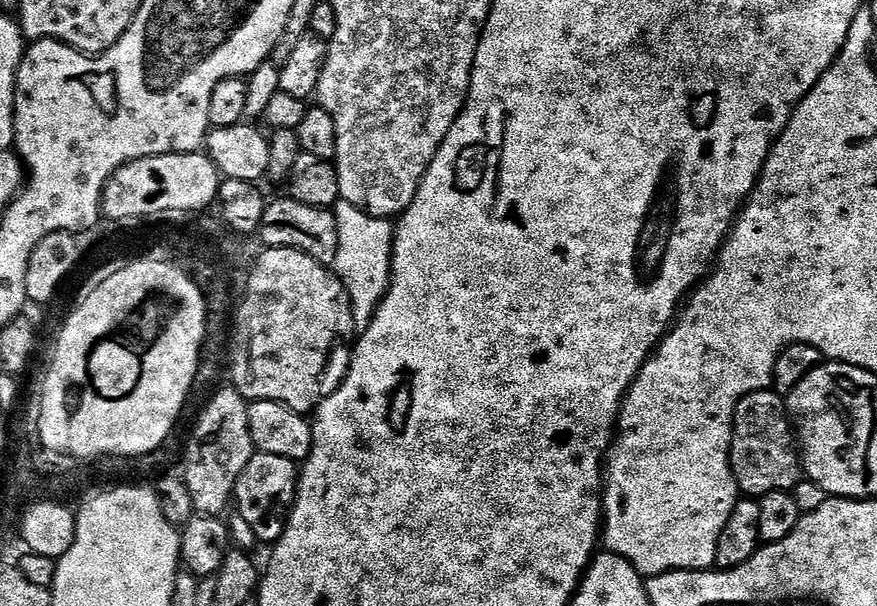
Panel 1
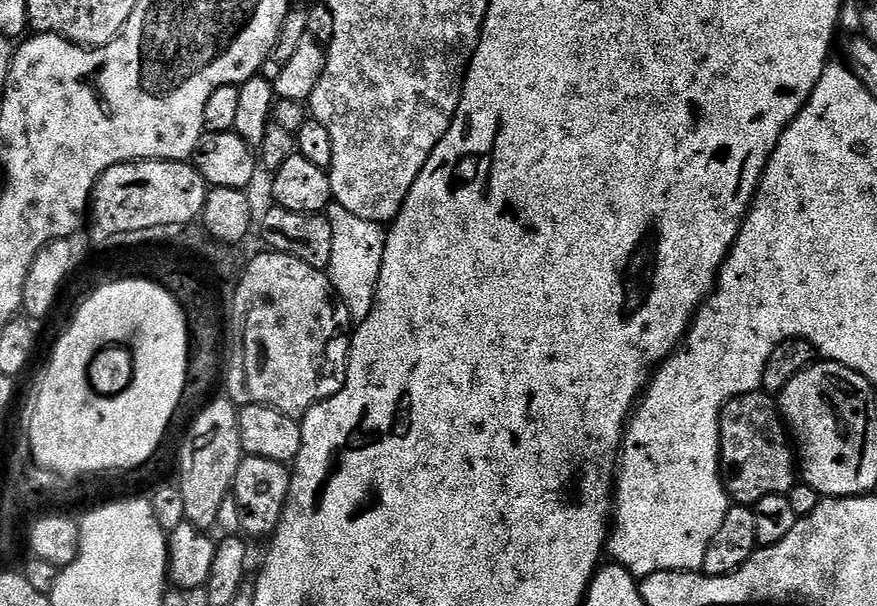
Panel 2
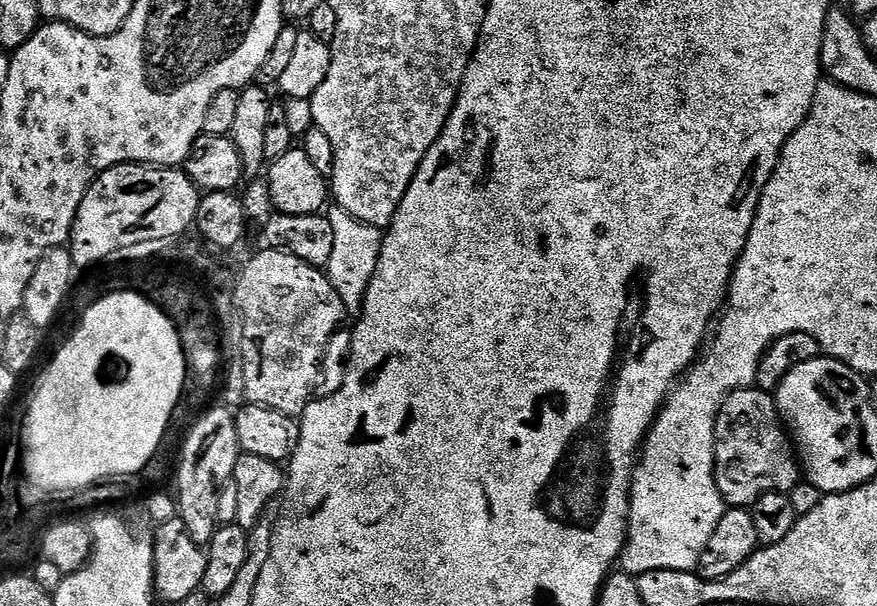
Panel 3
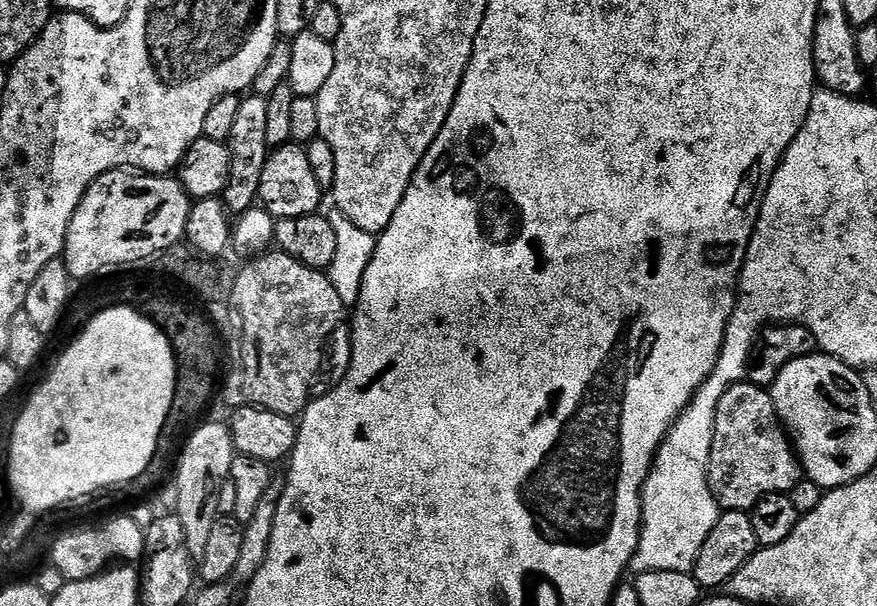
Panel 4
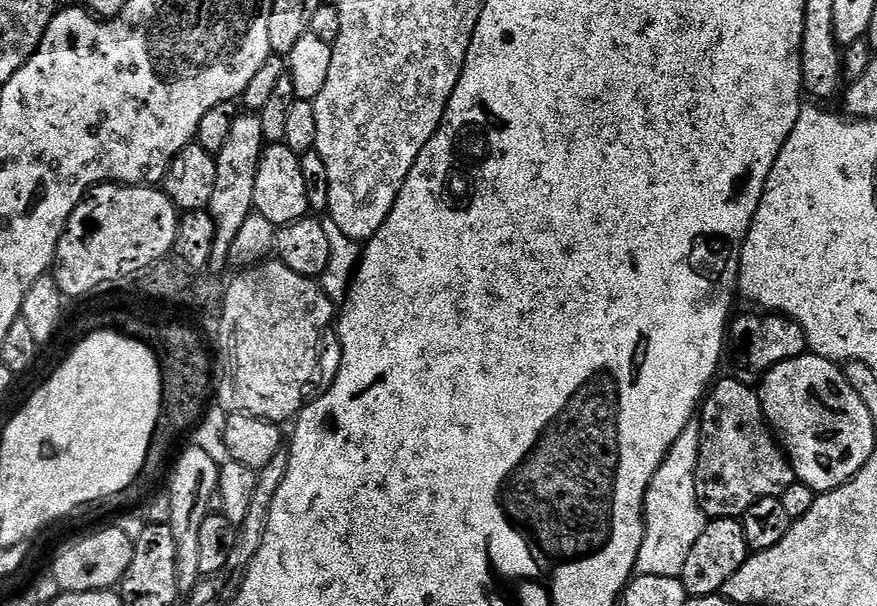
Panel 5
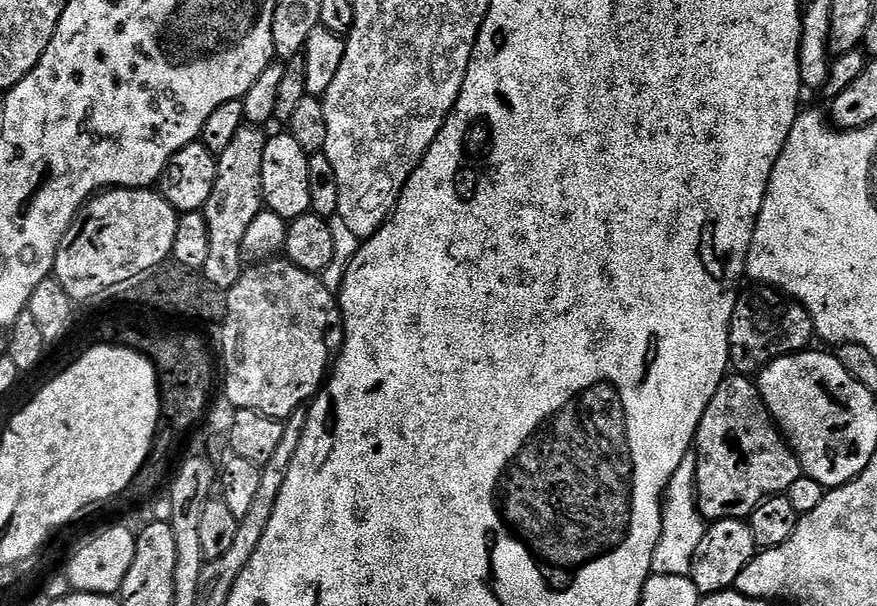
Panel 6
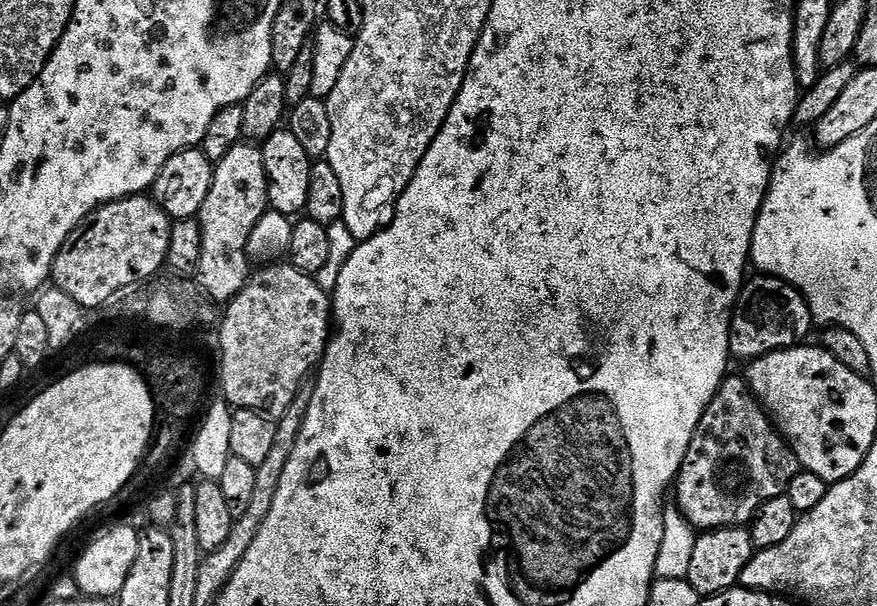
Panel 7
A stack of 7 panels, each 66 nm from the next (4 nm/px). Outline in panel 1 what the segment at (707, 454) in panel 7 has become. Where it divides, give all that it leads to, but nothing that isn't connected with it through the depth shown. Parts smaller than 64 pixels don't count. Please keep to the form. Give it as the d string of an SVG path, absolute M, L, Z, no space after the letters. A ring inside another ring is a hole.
M761 390L754 394L750 394L749 396L742 397L738 402L738 406L732 415L732 449L730 450L728 465L732 468L732 477L736 479L737 489L748 498L759 498L766 494L770 494L771 492L791 492L792 489L800 483L802 479L802 460L798 455L797 445L794 443L794 428L790 423L789 417L786 415L785 401L777 396L775 392L771 390Z

